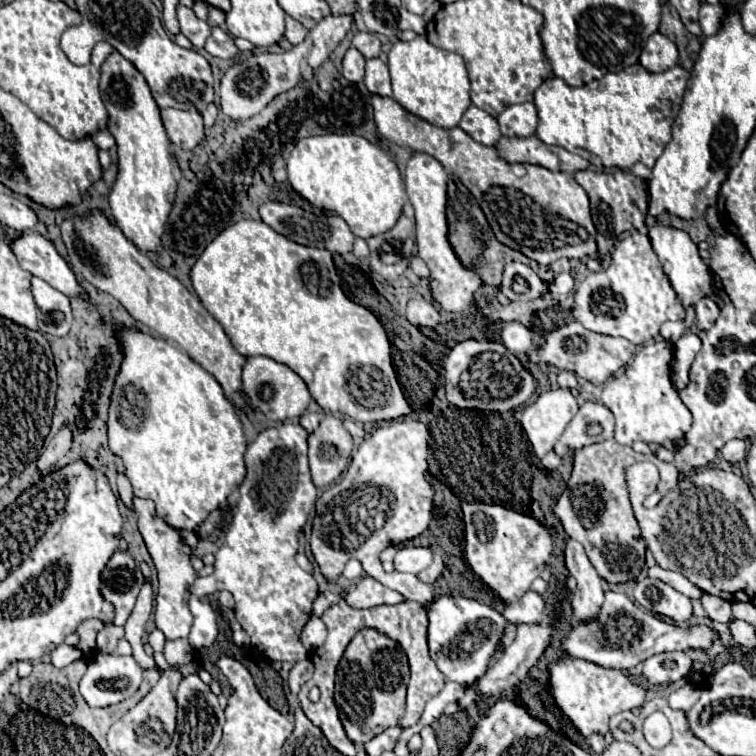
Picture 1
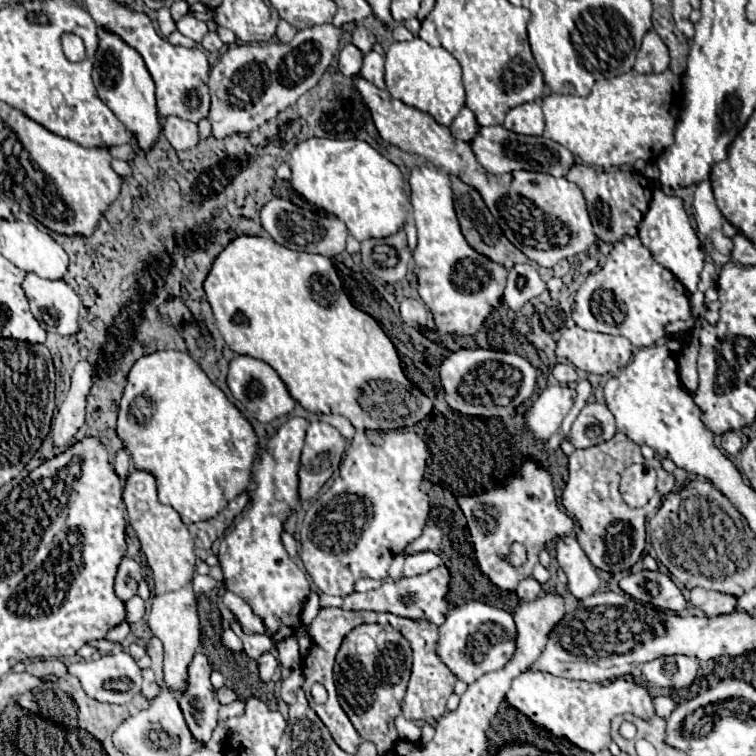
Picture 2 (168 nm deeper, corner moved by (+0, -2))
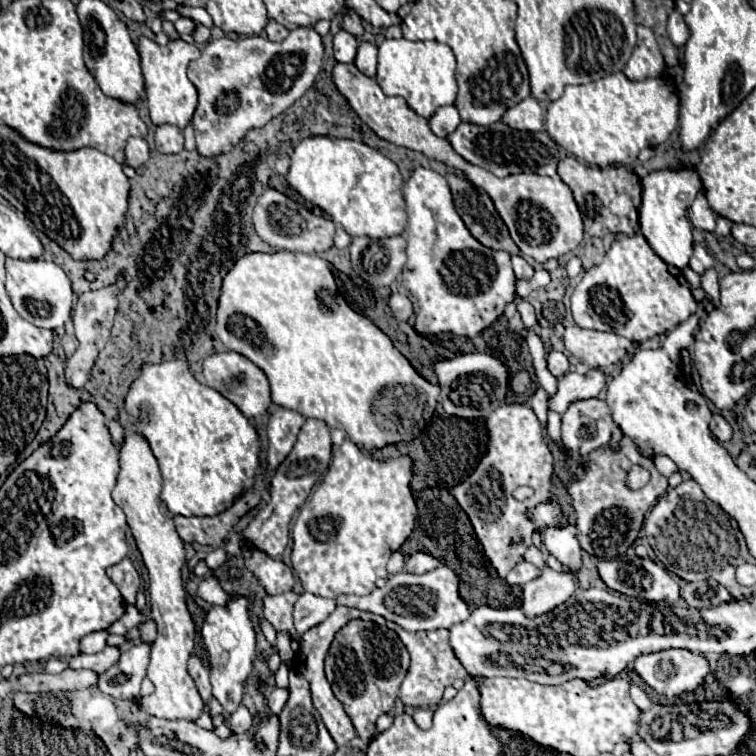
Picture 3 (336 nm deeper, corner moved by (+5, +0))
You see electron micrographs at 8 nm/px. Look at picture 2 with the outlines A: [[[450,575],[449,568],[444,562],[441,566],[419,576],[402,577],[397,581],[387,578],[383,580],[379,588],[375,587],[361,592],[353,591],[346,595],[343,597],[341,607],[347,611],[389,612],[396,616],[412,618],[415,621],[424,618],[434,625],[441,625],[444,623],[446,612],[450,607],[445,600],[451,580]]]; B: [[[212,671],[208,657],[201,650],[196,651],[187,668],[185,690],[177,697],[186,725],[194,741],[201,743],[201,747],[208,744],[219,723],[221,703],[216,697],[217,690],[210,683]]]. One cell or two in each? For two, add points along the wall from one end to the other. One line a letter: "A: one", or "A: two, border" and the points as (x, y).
A: one
B: one

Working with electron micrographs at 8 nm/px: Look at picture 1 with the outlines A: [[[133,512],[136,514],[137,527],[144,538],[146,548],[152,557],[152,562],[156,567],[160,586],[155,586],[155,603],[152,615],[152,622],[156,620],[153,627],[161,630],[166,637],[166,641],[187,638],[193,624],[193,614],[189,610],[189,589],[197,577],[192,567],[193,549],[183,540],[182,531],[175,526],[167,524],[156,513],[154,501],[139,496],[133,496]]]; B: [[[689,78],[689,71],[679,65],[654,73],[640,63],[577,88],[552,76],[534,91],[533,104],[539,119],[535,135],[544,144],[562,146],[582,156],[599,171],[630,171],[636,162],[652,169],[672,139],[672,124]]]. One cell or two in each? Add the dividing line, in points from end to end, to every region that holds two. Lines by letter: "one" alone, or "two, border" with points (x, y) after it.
A: one
B: one

